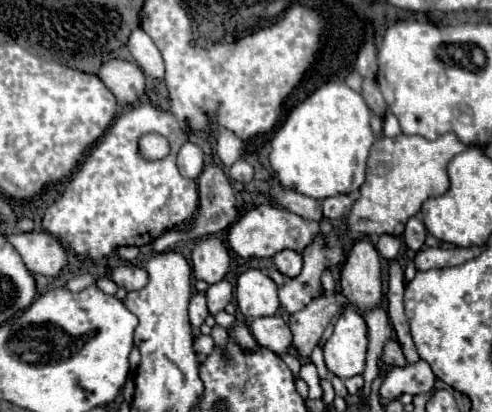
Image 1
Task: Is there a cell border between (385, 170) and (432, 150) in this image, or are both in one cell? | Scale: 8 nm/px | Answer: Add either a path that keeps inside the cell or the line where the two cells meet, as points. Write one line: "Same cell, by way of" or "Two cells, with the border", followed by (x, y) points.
Same cell, by way of (402, 159)

